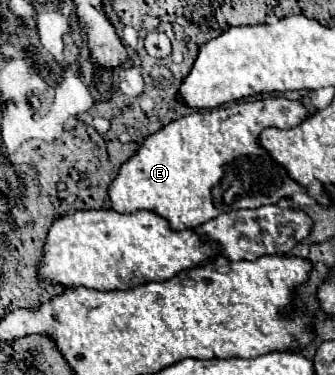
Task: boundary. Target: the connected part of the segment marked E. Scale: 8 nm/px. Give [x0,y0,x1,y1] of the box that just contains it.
[108,97,310,231]

